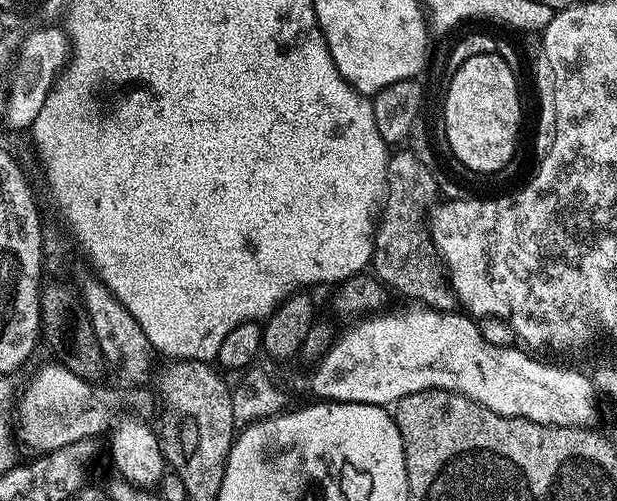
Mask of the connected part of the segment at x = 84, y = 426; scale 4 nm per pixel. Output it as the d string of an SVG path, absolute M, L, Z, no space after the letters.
M51 363L38 371L17 405L17 411L25 411L25 415L17 415L17 423L27 425L26 439L29 442L25 447L35 453L44 453L74 444L75 441L98 438L97 435L106 430L107 433L109 424L125 411L133 411L139 417L149 417L145 415L154 411L155 401L145 390L141 387L111 389L102 384L91 384L75 377L75 373L61 364Z

